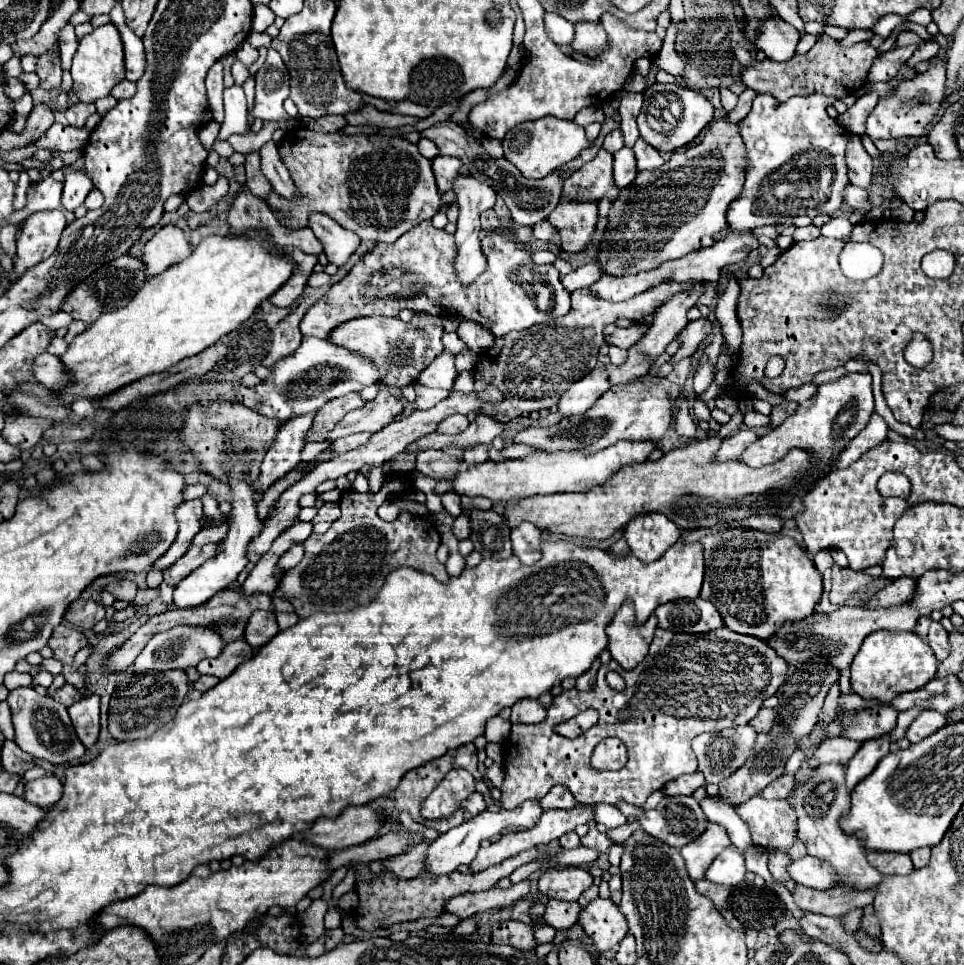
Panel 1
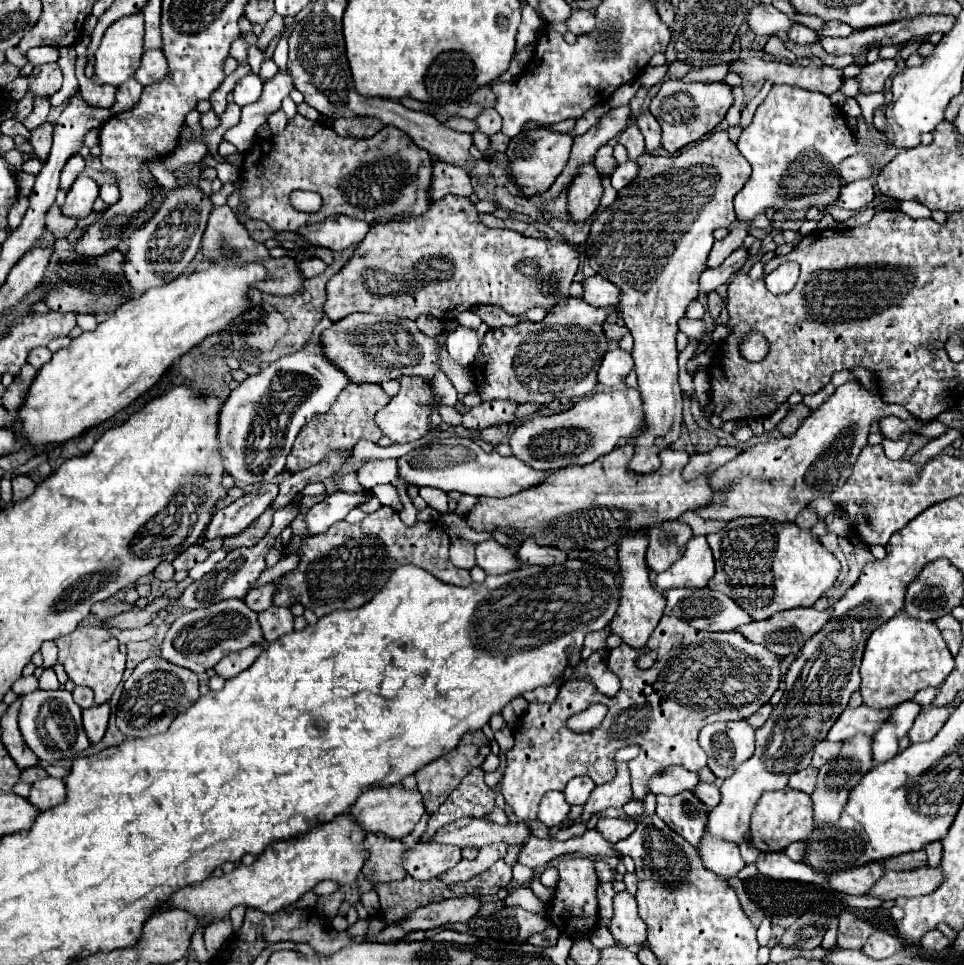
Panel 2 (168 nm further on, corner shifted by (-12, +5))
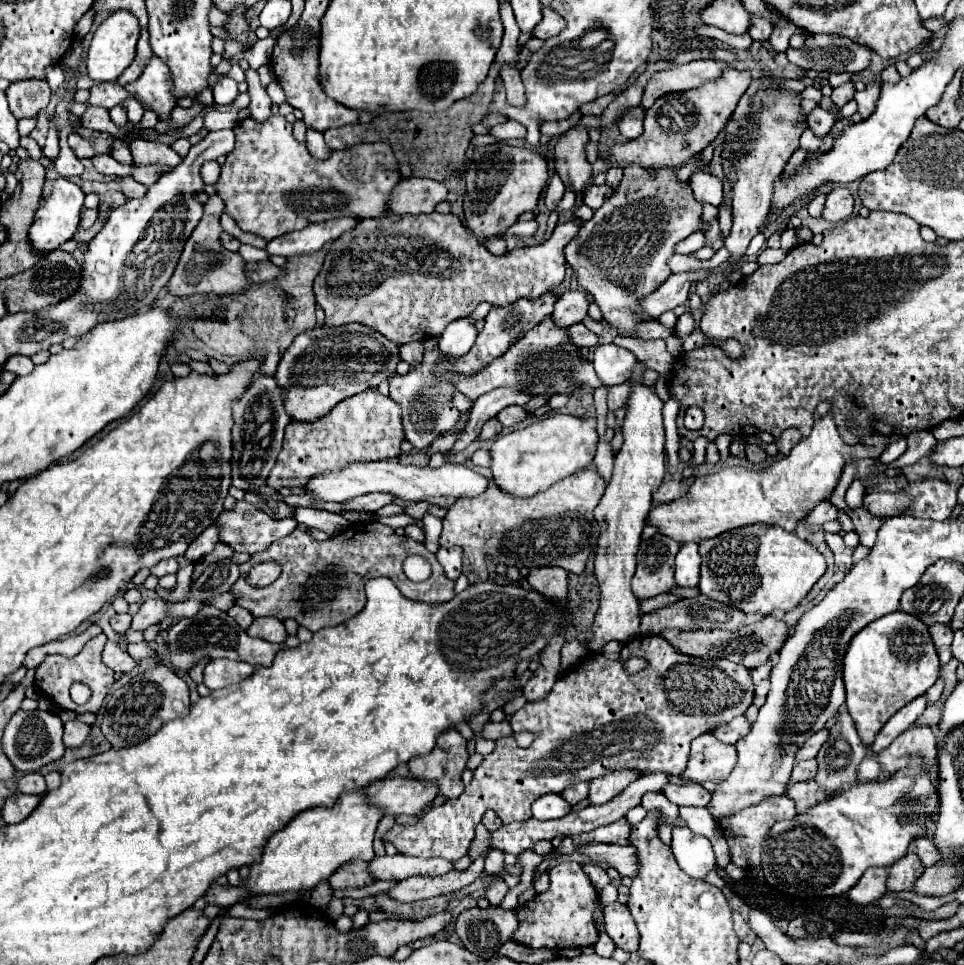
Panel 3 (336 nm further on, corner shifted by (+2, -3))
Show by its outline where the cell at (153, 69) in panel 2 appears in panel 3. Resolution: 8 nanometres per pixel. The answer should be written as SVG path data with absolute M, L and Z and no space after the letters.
M152 56L142 76L128 84L126 90L136 94L142 102L150 104L162 122L168 122L168 114L176 106L172 96L172 72L158 56Z

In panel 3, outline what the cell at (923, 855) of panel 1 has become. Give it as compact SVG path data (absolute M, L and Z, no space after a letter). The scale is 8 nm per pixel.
M926 836L918 838L918 856L920 856L920 860L922 860L924 866L932 866L932 864L936 864L936 862L942 860L936 844L930 838L926 838Z

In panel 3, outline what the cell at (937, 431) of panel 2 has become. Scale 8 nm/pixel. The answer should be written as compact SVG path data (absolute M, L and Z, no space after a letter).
M904 438L888 444L886 450L880 454L880 462L882 464L892 464L894 460L898 460L902 456L902 452L906 452L906 440Z

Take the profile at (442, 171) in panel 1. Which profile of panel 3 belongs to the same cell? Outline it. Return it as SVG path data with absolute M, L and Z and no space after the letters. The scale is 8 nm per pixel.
M406 178L396 184L392 196L388 198L388 208L392 214L428 214L434 206L446 200L448 190L442 182L428 178Z

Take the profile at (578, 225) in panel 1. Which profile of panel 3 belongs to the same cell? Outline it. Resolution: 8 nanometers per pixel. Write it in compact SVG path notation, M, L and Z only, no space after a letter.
M576 124L558 138L554 148L556 172L560 174L562 182L570 186L576 194L580 194L592 178L592 166L584 154L586 142L588 142L586 128Z

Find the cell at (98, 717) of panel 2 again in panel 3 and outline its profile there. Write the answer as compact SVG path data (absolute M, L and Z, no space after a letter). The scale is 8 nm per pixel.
M72 720L64 724L64 746L66 748L78 748L80 744L84 744L84 740L90 734L90 726L80 722L80 720Z

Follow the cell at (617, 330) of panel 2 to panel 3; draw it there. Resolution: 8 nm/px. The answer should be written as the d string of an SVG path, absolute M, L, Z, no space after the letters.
M582 322L580 324L572 324L566 328L568 330L568 336L572 340L572 344L576 344L578 348L580 346L586 346L586 348L594 348L598 344L598 336L592 334Z

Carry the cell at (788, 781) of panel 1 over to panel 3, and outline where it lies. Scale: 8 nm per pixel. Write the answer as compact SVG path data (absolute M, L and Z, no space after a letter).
M814 780L792 784L786 794L796 802L798 812L804 812L804 810L812 808L814 804L822 802L824 798L828 798L828 792L824 792L824 788L820 788Z

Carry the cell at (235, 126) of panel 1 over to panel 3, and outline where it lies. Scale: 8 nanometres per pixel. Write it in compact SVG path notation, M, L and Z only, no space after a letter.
M220 76L218 82L212 86L212 90L214 90L214 102L216 104L232 104L238 96L238 86L228 76Z

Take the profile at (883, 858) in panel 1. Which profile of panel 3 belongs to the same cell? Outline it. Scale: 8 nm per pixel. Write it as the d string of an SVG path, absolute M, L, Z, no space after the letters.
M906 854L902 856L896 864L890 866L890 876L888 876L888 890L892 892L902 892L902 890L912 890L912 884L922 876L924 866L920 864L920 858L916 854Z

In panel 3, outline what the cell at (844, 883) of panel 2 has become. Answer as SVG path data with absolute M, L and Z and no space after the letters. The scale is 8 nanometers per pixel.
M868 868L864 876L858 880L858 884L848 892L850 900L858 904L870 904L876 898L884 896L886 878L888 878L888 868Z

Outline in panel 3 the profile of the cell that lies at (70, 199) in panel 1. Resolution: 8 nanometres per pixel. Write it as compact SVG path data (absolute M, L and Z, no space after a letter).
M66 178L46 179L42 188L42 198L38 204L38 212L32 218L30 232L28 232L28 240L32 240L32 248L36 248L36 252L48 254L52 250L58 250L64 242L72 240L80 224L82 208L84 208L84 192L78 184Z

